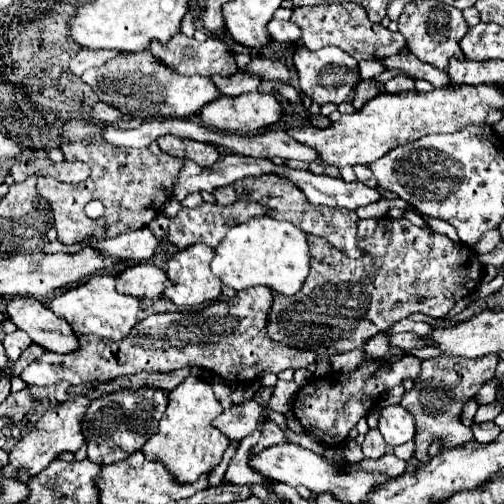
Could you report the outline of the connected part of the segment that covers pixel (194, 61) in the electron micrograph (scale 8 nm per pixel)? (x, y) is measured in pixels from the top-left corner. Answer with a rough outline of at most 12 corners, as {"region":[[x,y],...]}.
{"region":[[176,34],[150,52],[176,74],[232,76],[234,54],[218,38]]}

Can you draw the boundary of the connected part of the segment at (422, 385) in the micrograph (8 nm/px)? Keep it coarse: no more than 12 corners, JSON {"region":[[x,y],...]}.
{"region":[[498,354],[422,360],[402,396],[416,422],[414,456],[472,442],[464,404],[494,378]]}

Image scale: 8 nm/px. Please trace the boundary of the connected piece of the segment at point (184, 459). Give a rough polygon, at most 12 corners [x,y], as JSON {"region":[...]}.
{"region":[[188,376],[142,454],[178,484],[214,470],[228,438],[224,408]]}

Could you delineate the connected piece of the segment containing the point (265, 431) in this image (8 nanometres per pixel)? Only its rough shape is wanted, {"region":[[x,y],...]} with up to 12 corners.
{"region":[[266,420],[262,426],[262,438],[250,448],[256,456],[264,448],[281,444],[287,439],[283,430]]}

